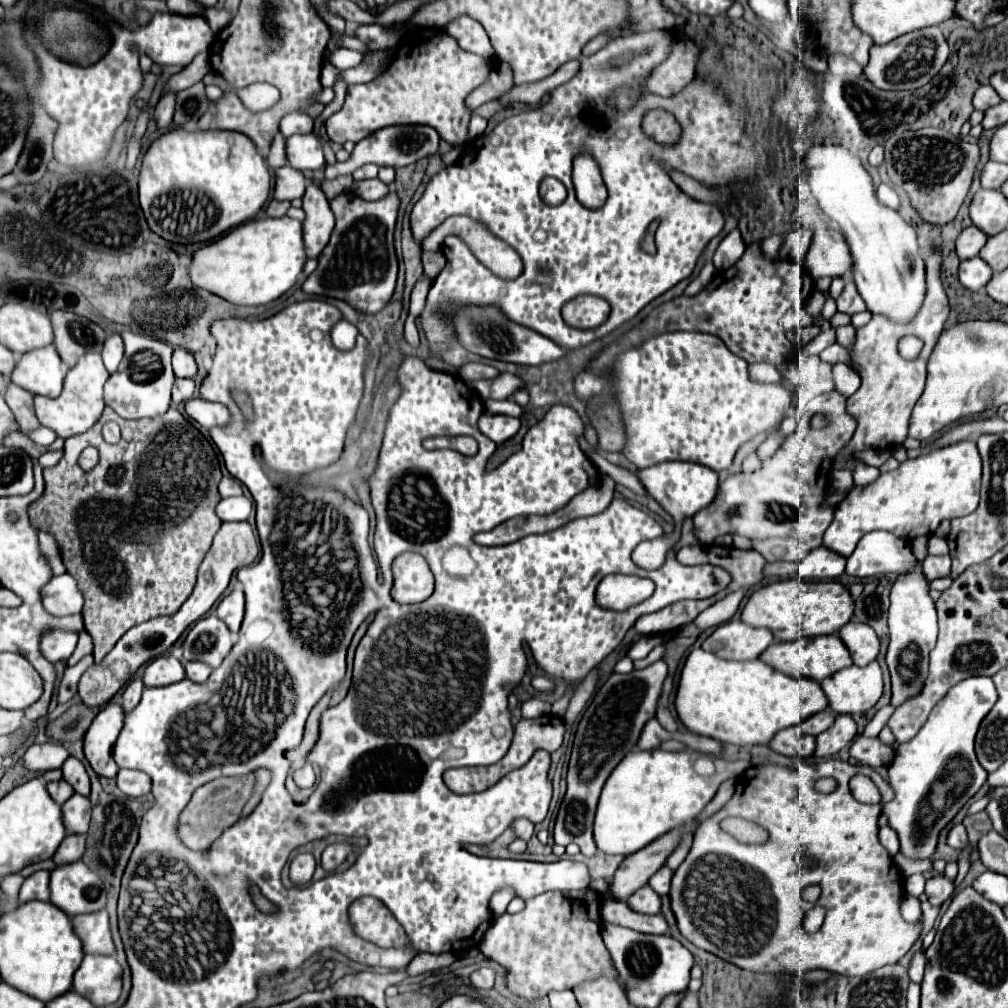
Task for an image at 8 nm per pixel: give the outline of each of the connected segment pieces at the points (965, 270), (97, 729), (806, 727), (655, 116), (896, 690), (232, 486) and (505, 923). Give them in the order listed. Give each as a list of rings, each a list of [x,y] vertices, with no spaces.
[[[975,256],[971,260],[963,260],[959,266],[961,284],[969,290],[975,290],[975,292],[985,288],[987,282],[991,280],[991,276],[993,276],[991,266],[985,260],[981,260],[979,256]]]
[[[109,702],[93,720],[85,734],[85,758],[91,768],[105,778],[117,776],[117,762],[113,760],[113,746],[125,724],[125,710],[117,702]]]
[[[819,712],[819,714],[813,714],[811,718],[803,720],[803,722],[799,724],[799,728],[801,728],[803,734],[813,734],[813,736],[817,736],[817,734],[821,734],[823,730],[827,730],[827,728],[833,724],[833,720],[835,720],[835,716],[833,716],[831,712]]]
[[[653,110],[649,112],[645,118],[643,118],[643,130],[655,138],[657,142],[663,142],[663,144],[673,144],[679,140],[679,124],[677,120],[667,114],[665,110]]]
[[[919,566],[909,574],[901,574],[893,584],[891,606],[889,606],[889,630],[891,630],[891,640],[887,650],[887,666],[893,684],[891,706],[897,708],[909,698],[919,696],[921,690],[925,688],[927,674],[929,674],[929,652],[933,650],[937,640],[935,602],[929,598],[927,580],[923,578]]]
[[[223,478],[221,484],[219,484],[219,494],[223,498],[227,498],[227,496],[241,496],[243,494],[241,482],[235,480],[235,478]]]
[[[587,888],[579,894],[563,894],[563,892],[543,892],[535,898],[525,900],[525,910],[519,914],[501,914],[493,918],[489,930],[485,932],[479,950],[495,960],[497,964],[505,966],[507,972],[507,986],[511,992],[525,996],[527,1000],[537,1000],[547,996],[551,990],[565,990],[573,988],[583,980],[611,976],[617,978],[617,970],[611,966],[609,952],[601,940],[601,918],[599,918],[599,896],[595,890]]]

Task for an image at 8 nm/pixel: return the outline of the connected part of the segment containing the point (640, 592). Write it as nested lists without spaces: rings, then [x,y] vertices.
[[[609,574],[597,586],[597,602],[599,606],[611,610],[627,610],[629,606],[641,604],[655,590],[655,584],[649,578],[641,576],[625,576],[625,574]]]

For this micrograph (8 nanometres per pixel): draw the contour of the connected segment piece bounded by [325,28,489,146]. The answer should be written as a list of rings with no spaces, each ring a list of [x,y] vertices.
[[[427,28],[407,30],[383,76],[347,88],[343,108],[325,120],[327,134],[333,142],[345,144],[347,140],[359,142],[387,126],[425,124],[433,126],[443,140],[455,146],[463,144],[467,140],[467,124],[471,118],[465,100],[487,80],[487,76],[489,62],[463,50],[449,34],[439,34]]]

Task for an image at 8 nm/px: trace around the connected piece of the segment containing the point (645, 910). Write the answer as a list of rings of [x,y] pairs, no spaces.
[[[643,886],[637,894],[633,894],[629,898],[629,908],[639,912],[639,914],[661,914],[661,898],[655,894],[655,890],[651,886]]]

